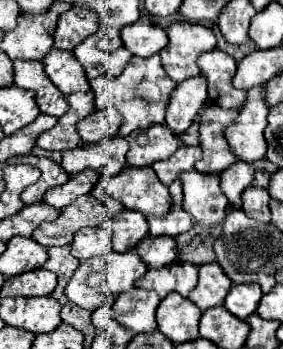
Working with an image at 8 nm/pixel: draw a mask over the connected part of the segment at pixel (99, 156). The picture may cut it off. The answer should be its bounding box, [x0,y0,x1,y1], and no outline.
[62,137,128,175]

